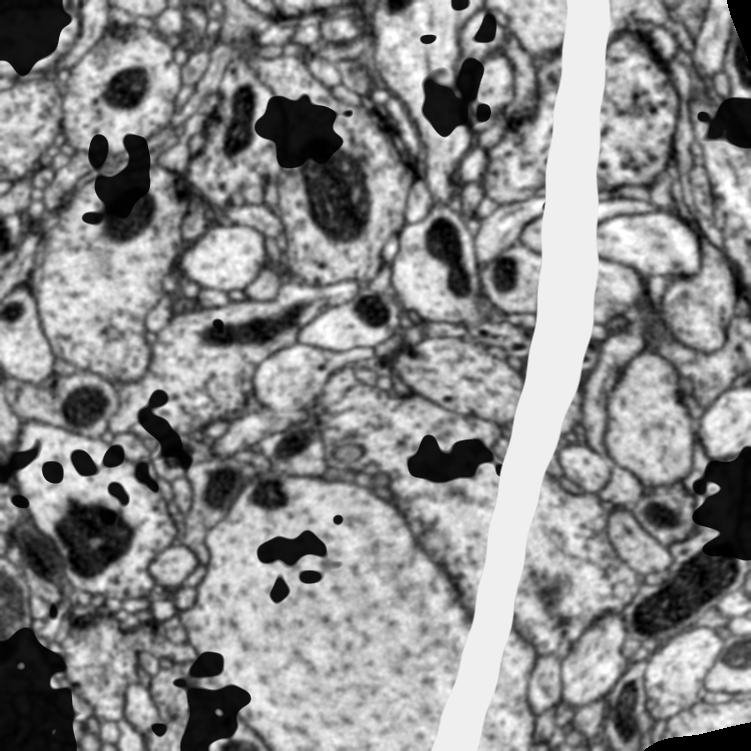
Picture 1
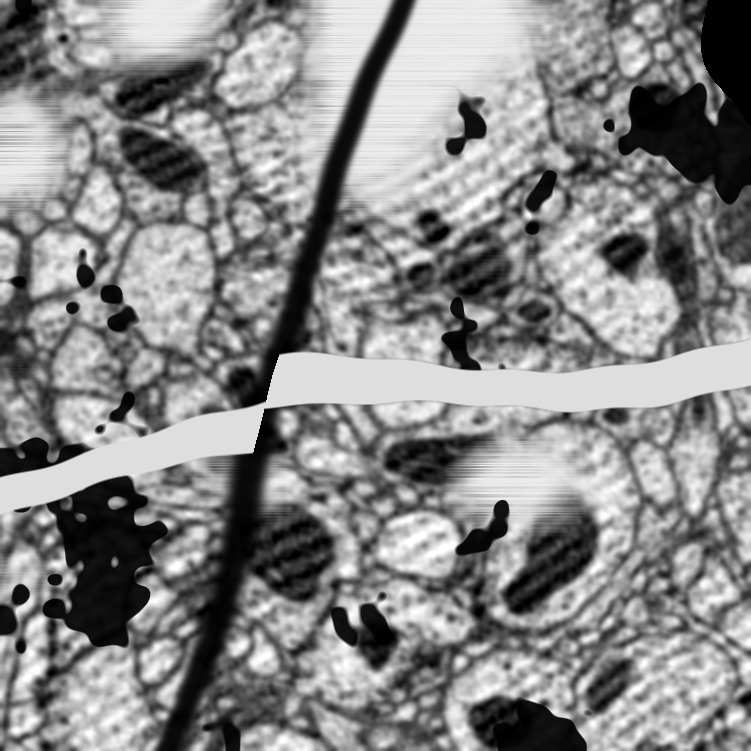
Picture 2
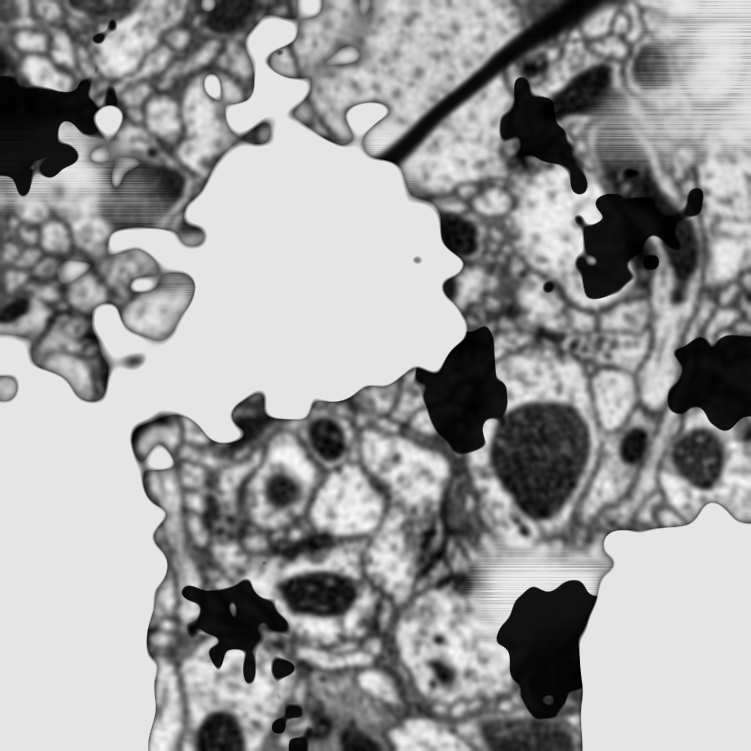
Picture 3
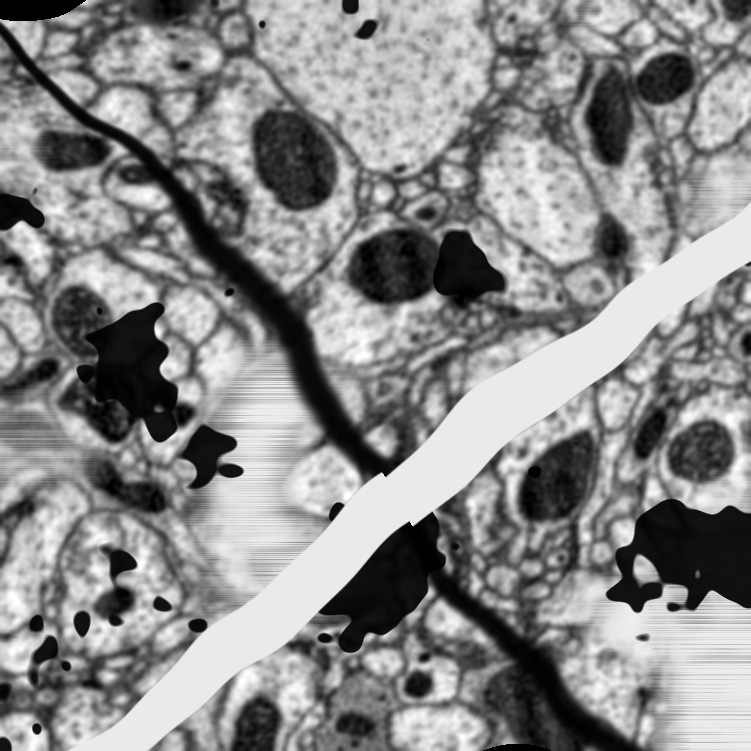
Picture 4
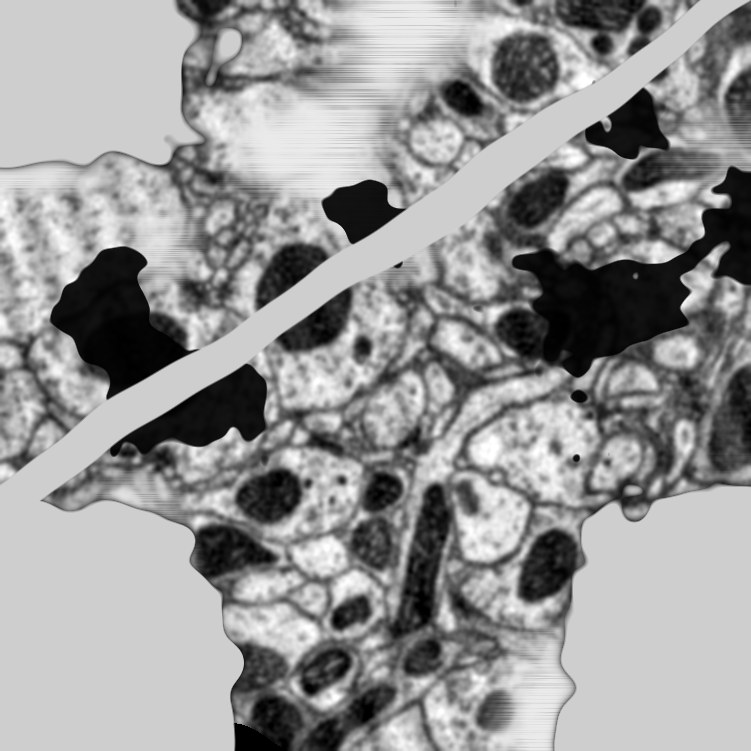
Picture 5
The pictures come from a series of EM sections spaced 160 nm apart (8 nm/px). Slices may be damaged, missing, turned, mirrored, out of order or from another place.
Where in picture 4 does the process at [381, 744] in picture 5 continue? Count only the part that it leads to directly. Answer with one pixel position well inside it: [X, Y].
[50, 516]

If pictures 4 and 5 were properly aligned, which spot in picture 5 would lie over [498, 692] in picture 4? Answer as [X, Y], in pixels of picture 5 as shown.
[746, 436]

